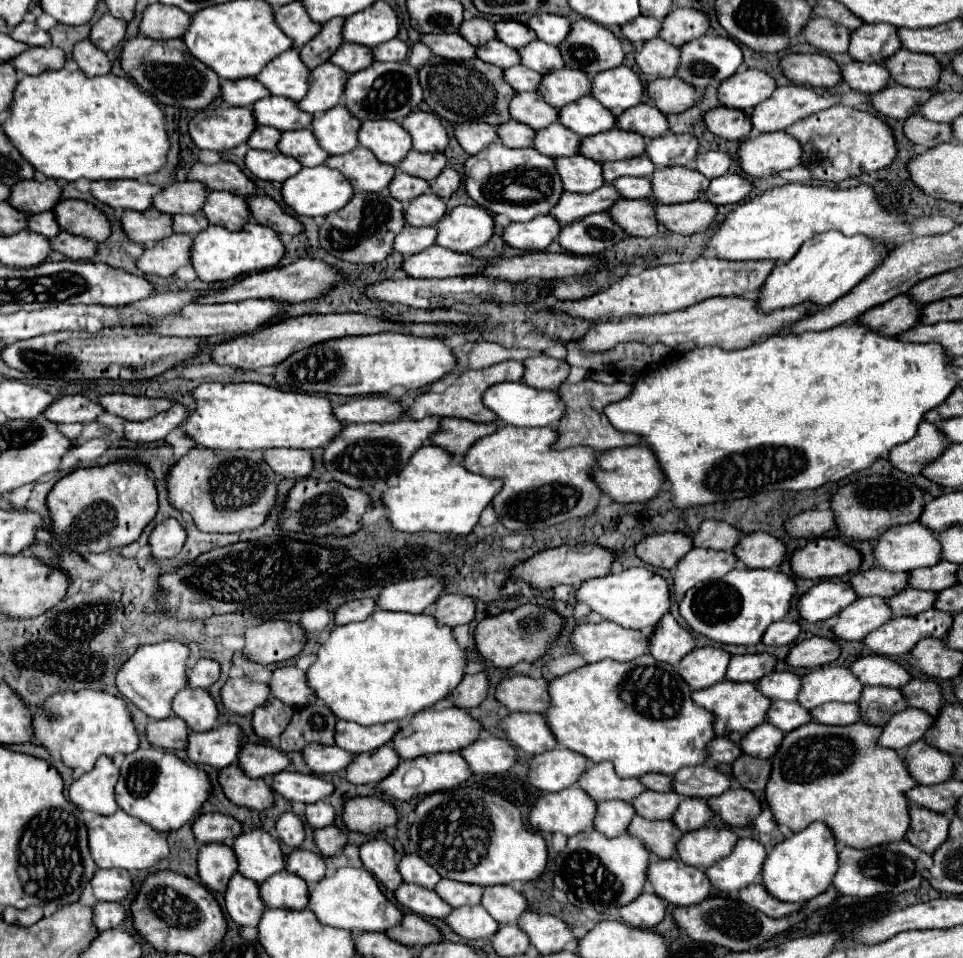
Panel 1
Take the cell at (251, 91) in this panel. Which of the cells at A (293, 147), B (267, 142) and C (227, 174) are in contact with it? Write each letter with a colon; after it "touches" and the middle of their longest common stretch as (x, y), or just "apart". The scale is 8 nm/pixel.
A: apart
B: apart
C: apart

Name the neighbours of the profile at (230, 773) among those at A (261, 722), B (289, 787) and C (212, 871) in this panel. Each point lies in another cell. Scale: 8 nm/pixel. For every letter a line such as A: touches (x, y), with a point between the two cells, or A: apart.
A: apart
B: touches (270, 788)
C: apart

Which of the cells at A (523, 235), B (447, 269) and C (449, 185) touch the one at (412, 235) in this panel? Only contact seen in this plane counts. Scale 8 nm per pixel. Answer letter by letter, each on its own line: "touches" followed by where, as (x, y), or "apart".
A: apart
B: touches (419, 251)
C: apart

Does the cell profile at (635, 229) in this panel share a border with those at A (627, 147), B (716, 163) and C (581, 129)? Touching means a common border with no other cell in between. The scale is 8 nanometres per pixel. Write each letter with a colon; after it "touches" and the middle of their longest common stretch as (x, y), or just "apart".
A: apart
B: apart
C: apart

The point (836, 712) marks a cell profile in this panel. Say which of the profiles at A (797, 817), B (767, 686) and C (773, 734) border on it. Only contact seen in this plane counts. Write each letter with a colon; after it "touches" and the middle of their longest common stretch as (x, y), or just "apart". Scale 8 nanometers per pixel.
A: touches (834, 725)
B: apart
C: apart

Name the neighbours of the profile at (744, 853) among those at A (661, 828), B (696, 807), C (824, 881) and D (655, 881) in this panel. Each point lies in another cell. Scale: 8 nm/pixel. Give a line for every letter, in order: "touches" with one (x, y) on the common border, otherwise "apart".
A: apart
B: apart
C: touches (762, 866)
D: touches (708, 880)

